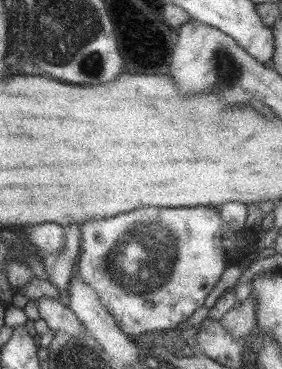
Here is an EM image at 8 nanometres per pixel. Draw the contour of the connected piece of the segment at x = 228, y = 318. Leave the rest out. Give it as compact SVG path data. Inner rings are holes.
M250 294L219 318L220 324L234 339L241 340L256 327L256 296Z

